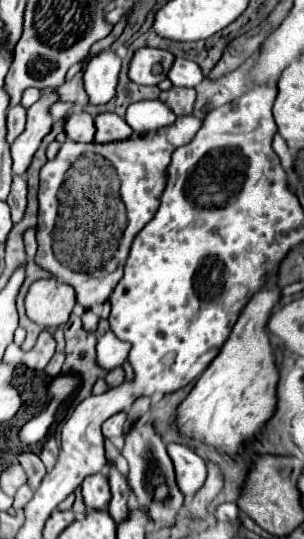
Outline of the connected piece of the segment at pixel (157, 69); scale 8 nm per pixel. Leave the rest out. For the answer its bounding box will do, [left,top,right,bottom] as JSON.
[128,48,174,86]

